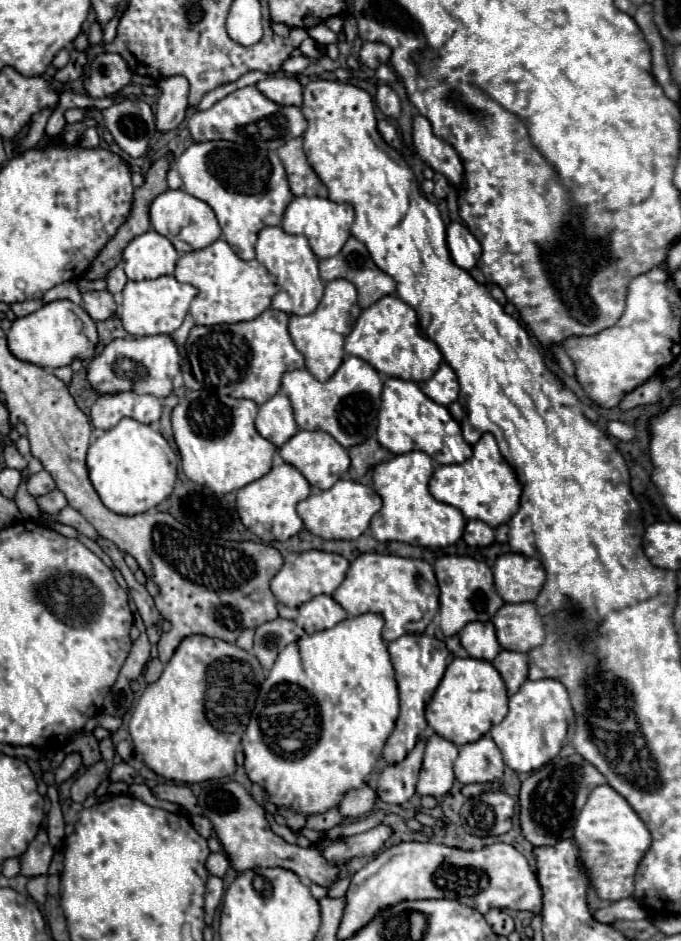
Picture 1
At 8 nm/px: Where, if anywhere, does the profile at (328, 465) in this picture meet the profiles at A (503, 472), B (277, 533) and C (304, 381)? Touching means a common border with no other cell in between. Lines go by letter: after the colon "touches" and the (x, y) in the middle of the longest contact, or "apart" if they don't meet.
A: apart
B: touches (300, 473)
C: touches (328, 433)

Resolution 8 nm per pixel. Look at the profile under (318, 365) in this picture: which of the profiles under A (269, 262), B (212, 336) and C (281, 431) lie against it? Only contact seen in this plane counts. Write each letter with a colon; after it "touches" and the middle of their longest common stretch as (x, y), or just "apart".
A: touches (316, 306)
B: touches (294, 343)
C: apart

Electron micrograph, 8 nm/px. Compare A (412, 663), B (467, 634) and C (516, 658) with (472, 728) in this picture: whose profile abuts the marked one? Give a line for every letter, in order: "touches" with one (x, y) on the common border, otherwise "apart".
A: touches (433, 693)
B: touches (480, 659)
C: touches (500, 677)

